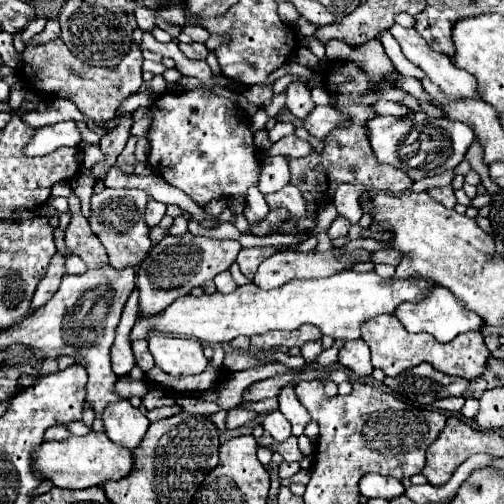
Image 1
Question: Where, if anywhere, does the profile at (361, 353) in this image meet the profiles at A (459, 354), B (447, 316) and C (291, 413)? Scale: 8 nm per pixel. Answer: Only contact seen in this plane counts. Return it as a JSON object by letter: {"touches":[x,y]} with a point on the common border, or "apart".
{"A":{"touches":[369,349]},"B":"apart","C":"apart"}

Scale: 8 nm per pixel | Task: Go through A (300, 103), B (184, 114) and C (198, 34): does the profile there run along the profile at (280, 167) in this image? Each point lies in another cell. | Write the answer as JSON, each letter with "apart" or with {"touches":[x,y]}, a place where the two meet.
{"A":"apart","B":{"touches":[260,172]},"C":"apart"}

